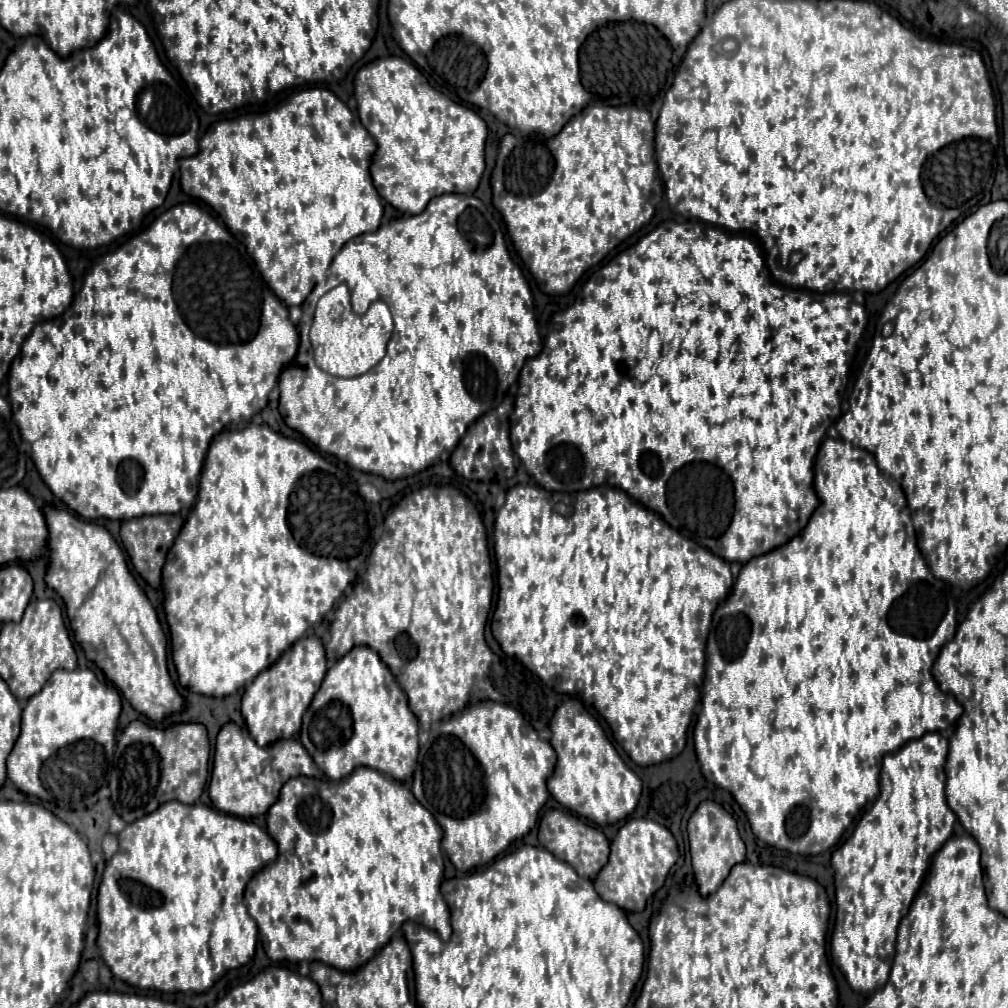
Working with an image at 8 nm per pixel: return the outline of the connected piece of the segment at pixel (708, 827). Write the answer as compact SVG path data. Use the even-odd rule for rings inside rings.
M702 801L698 805L688 821L688 839L694 877L702 895L710 895L712 891L716 891L716 887L720 887L720 883L728 877L730 869L746 859L746 845L740 839L734 817L716 801Z

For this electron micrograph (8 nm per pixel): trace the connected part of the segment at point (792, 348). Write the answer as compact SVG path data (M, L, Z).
M664 221L596 269L582 285L582 303L554 315L540 355L526 361L518 377L518 393L510 415L510 441L515 456L546 491L578 493L600 485L624 487L632 499L656 511L684 537L710 549L726 561L746 563L798 535L818 499L812 489L812 463L828 427L840 417L848 367L866 327L866 311L850 293L816 293L798 287L774 285L762 249L746 235L726 231L704 221Z

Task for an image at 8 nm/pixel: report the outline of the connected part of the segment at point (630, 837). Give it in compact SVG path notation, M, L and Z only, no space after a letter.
M628 819L610 843L610 859L594 877L596 893L624 911L642 911L646 901L664 885L670 867L678 859L678 845L672 833L650 819Z

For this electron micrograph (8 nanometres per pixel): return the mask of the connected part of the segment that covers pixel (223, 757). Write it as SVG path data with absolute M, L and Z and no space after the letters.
M230 721L222 725L216 737L214 769L208 793L216 809L250 819L256 815L264 815L268 807L278 799L280 787L296 775L320 777L318 767L298 739L278 739L266 747L260 747L248 731L240 729L234 721Z

